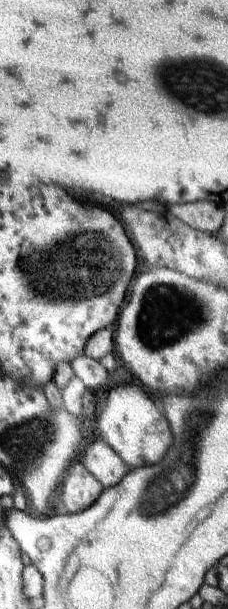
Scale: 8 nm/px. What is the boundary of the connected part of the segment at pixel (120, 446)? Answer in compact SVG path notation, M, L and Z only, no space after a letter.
M121 385L107 393L105 405L97 419L97 429L100 439L121 457L129 469L155 465L171 445L171 433L164 413L137 385Z

